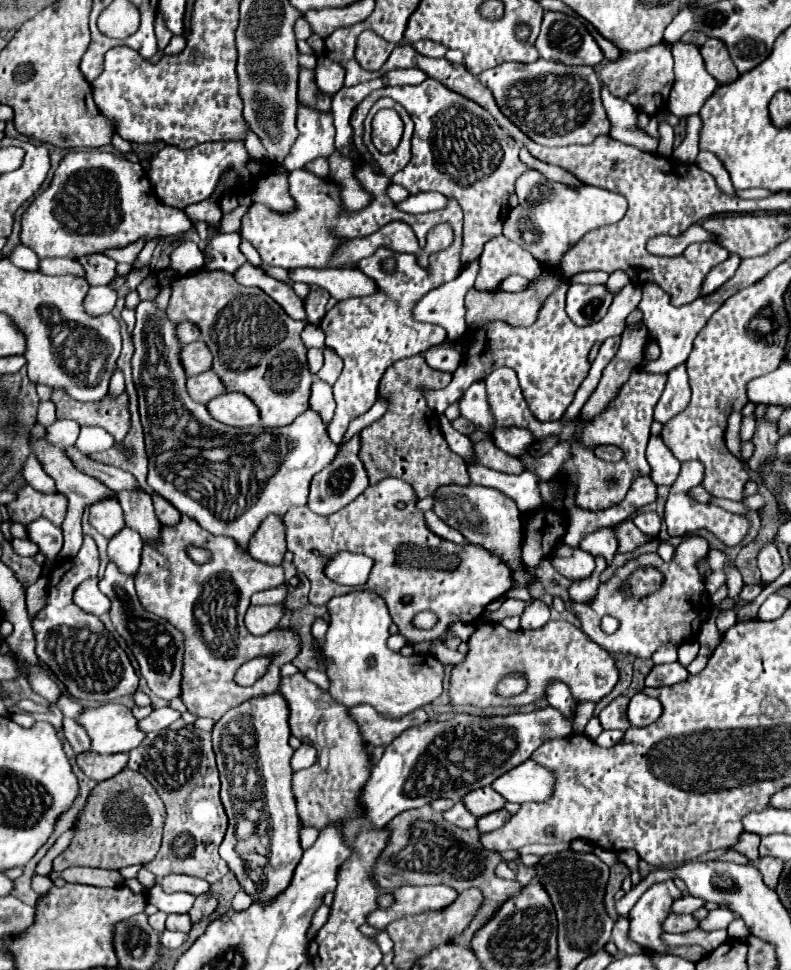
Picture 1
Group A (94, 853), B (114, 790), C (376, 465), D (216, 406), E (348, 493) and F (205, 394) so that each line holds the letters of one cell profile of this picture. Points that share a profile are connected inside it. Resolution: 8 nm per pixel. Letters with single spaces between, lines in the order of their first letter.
A B
C
D
E
F

